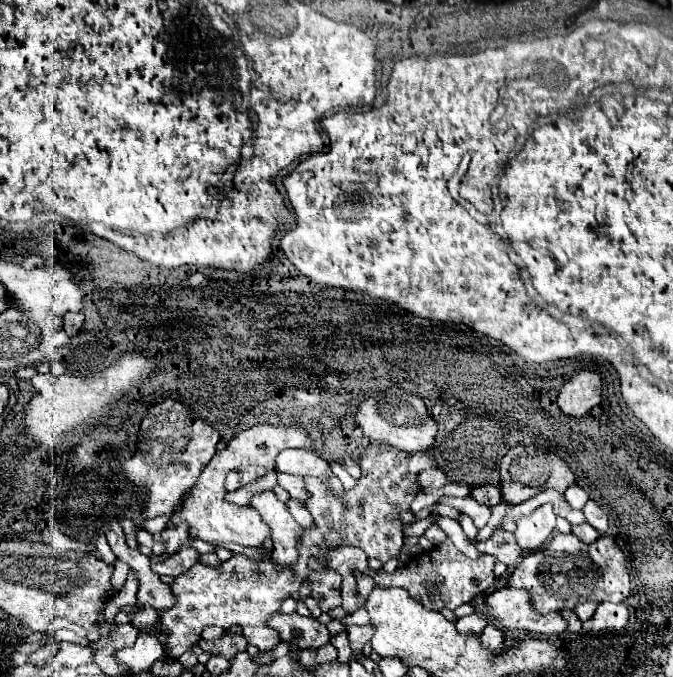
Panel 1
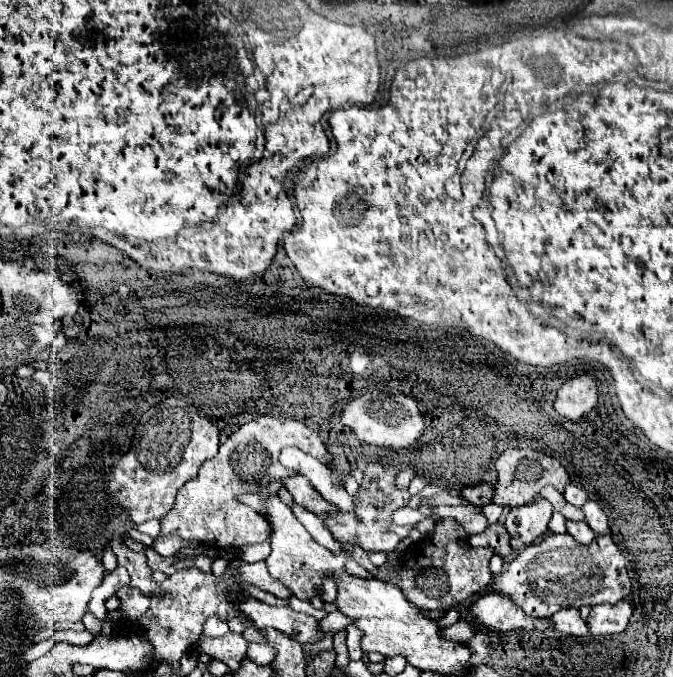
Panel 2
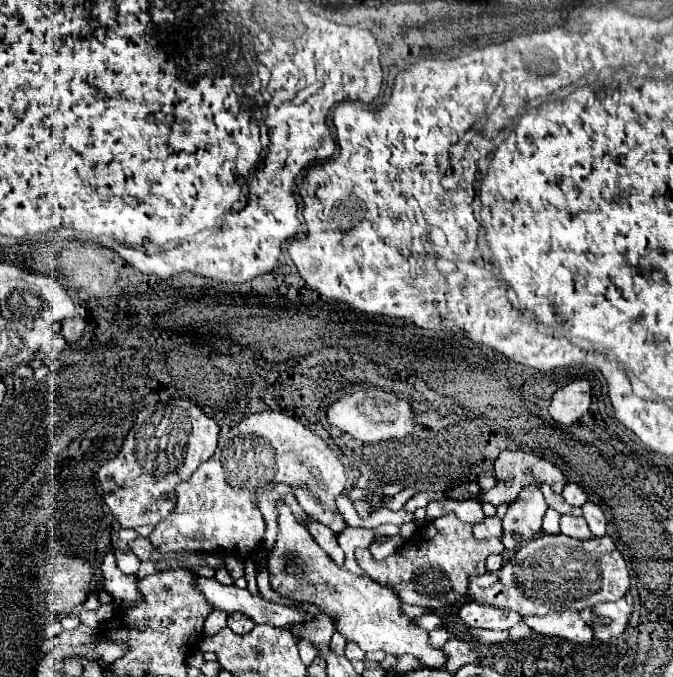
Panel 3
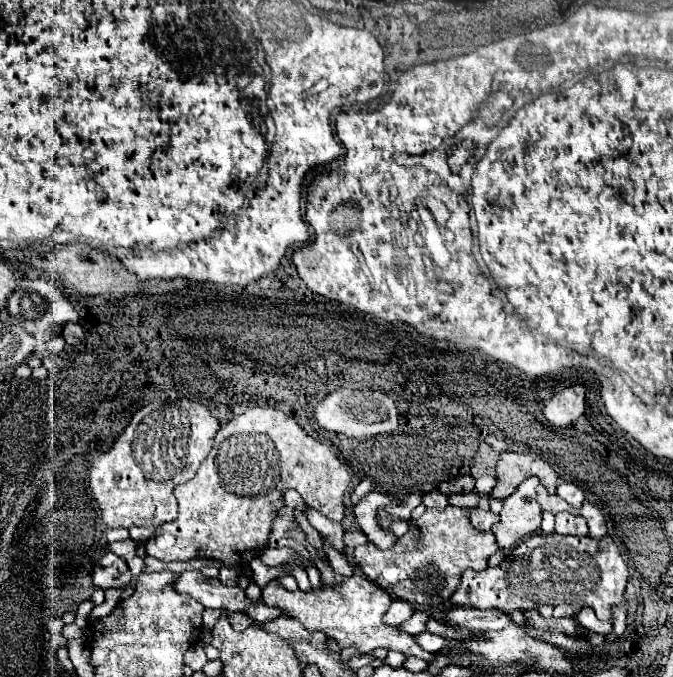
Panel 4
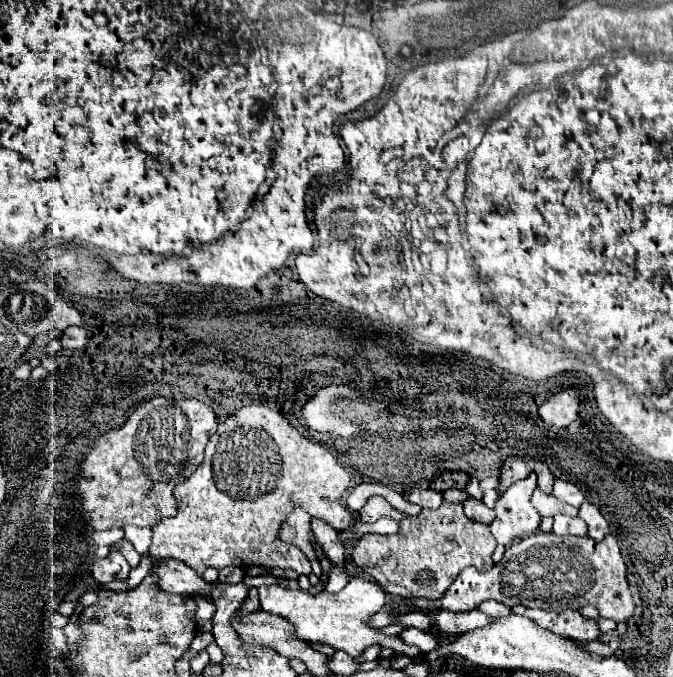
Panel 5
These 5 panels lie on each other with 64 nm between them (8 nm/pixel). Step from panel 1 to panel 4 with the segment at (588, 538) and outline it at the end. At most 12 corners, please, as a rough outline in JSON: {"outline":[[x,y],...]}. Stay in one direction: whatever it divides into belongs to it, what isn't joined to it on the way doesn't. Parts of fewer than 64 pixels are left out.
{"outline":[[556,514],[556,532],[586,536],[582,516]]}

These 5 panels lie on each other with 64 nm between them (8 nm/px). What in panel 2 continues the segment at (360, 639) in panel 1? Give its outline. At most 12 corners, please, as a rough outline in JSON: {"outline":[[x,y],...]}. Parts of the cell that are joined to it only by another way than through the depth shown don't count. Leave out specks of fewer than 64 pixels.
{"outline":[[348,626],[348,656],[362,660],[360,630]]}

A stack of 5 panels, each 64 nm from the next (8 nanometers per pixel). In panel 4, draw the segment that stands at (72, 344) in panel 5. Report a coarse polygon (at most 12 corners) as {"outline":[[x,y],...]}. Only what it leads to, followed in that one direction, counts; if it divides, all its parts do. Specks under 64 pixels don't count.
{"outline":[[80,324],[64,326],[64,340],[68,346],[84,340]]}

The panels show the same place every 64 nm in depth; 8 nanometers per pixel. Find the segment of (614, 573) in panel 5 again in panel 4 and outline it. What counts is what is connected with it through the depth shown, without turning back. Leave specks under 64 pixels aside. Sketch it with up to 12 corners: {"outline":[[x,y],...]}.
{"outline":[[534,534],[466,570],[464,608],[614,620],[628,566],[610,536]]}

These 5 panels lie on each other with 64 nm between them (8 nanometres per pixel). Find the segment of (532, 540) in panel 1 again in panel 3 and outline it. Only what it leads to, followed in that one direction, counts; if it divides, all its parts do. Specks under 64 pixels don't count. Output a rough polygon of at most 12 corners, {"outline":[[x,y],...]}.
{"outline":[[522,488],[502,518],[502,544],[516,550],[542,530],[546,502]]}

